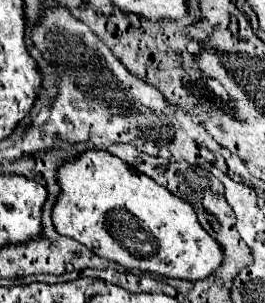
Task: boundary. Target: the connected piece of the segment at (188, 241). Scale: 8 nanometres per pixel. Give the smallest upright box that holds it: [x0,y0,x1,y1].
[51,149,221,281]

